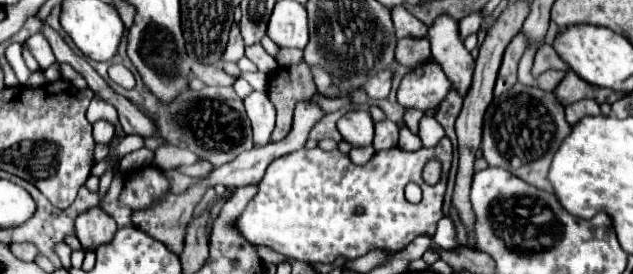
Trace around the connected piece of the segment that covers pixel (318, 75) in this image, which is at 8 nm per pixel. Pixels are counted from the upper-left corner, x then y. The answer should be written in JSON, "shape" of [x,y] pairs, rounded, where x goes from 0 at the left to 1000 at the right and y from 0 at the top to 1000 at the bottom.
{"shape":[[[493,241],[493,270],[496,270],[496,292],[499,292],[502,328],[506,328],[512,350],[528,358],[531,343],[537,343],[537,336],[524,314],[524,285],[521,285],[521,270],[518,270],[515,255],[509,255],[509,248],[502,248],[502,241]]]}

